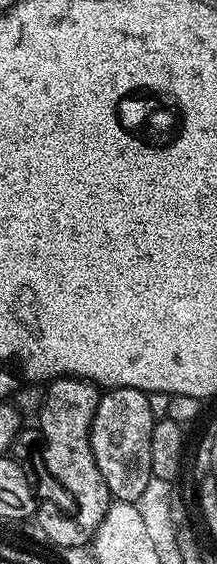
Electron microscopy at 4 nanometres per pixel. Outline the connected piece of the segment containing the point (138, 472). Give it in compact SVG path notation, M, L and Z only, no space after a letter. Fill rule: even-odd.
M116 387L99 398L90 426L90 444L111 496L119 503L137 504L138 498L152 484L152 429L155 422L145 391Z

